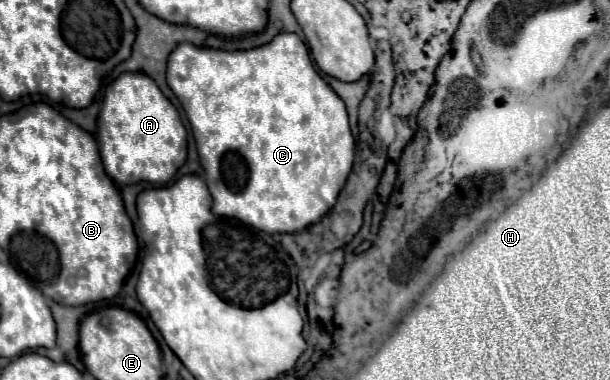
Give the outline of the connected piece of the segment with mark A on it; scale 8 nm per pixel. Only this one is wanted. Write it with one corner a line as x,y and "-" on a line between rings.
122,73
106,87
96,141
104,169
118,185
140,181
168,183
186,161
186,129
180,115
158,85
144,73

